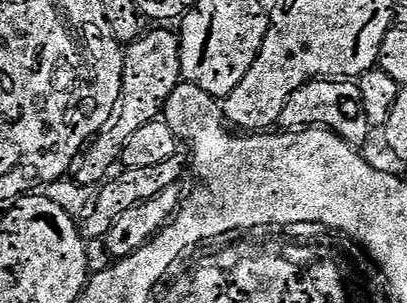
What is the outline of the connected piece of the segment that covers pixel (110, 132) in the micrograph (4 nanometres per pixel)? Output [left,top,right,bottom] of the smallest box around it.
[73,30,182,185]

